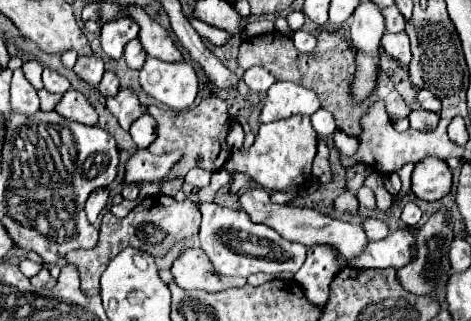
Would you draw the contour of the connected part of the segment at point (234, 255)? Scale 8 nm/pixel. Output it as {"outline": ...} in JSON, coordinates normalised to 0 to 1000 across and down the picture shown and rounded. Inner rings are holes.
{"outline":[[[427,636],[427,773],[452,816],[456,841],[473,860],[533,860],[541,847],[631,847],[648,810],[648,773],[601,748],[580,710],[533,692],[524,660],[490,654],[465,636]]]}

